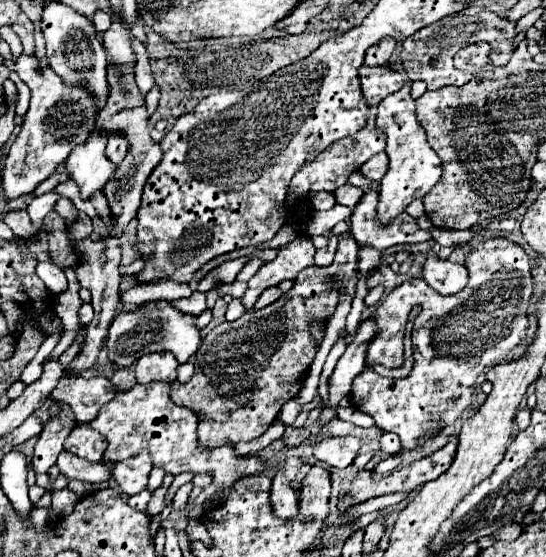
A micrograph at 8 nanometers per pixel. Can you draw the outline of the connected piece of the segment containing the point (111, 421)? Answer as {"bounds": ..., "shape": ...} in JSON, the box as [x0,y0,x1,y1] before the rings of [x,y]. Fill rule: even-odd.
{"bounds":[89,383,265,511],"shape":[[[149,383],[149,385],[135,385],[127,393],[117,393],[113,401],[101,407],[97,419],[89,423],[89,427],[97,429],[107,441],[109,447],[105,457],[119,463],[123,459],[133,457],[141,449],[147,449],[153,457],[153,465],[165,467],[167,473],[179,475],[185,471],[191,473],[213,473],[213,483],[219,487],[219,497],[211,503],[203,505],[203,511],[209,511],[221,505],[231,491],[233,483],[247,475],[259,475],[265,471],[265,461],[259,457],[237,457],[233,445],[223,445],[219,449],[199,449],[197,445],[197,415],[191,409],[177,407],[169,397],[169,383]]]}

